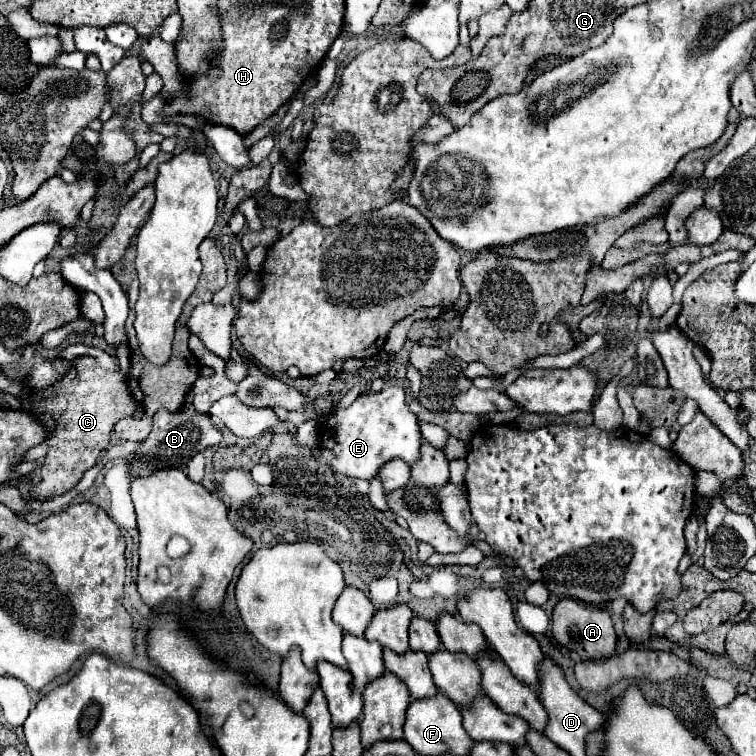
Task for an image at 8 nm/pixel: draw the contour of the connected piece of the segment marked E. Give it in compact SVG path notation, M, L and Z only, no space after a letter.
M393 385L379 393L363 393L355 399L351 407L339 409L335 411L335 415L329 415L325 423L321 423L321 445L337 453L337 461L333 465L335 473L341 473L347 477L359 477L359 479L373 479L379 473L379 469L393 459L401 459L409 467L415 467L419 463L421 459L419 419L405 401L405 389L401 385Z

